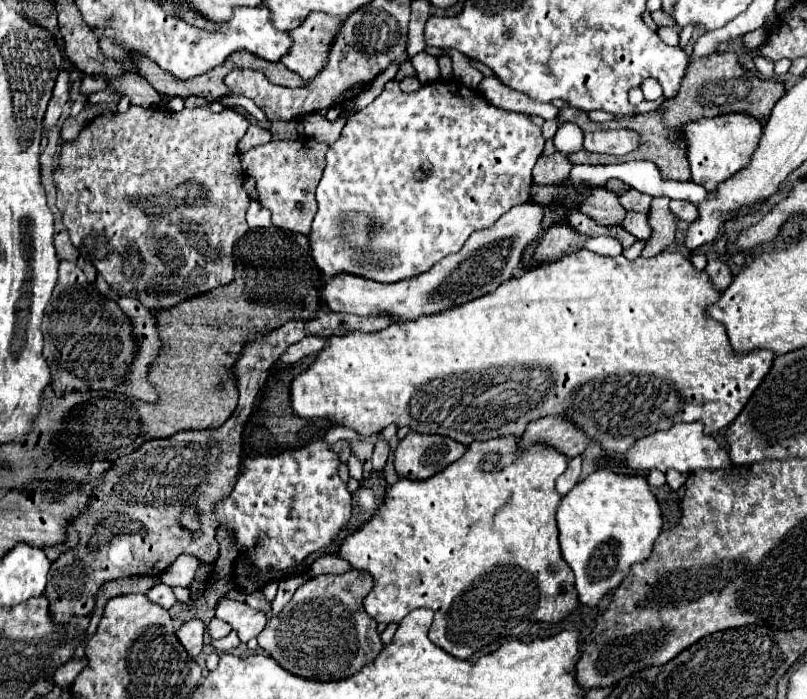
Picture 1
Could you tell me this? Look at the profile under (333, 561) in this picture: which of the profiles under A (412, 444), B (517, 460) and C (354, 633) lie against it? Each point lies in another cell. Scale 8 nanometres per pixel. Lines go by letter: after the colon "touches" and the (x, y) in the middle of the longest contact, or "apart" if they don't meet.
A: apart
B: touches (346, 560)
C: touches (332, 574)

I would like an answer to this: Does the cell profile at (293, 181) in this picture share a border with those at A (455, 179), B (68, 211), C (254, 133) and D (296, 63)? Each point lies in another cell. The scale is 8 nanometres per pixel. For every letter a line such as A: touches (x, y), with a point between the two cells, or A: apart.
A: touches (325, 163)
B: touches (241, 164)
C: touches (255, 146)
D: apart

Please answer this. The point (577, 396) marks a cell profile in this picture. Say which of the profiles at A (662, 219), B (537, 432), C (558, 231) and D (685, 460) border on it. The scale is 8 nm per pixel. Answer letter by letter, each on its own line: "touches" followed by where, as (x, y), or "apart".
A: touches (652, 256)
B: touches (555, 416)
C: touches (559, 258)
D: touches (670, 427)

